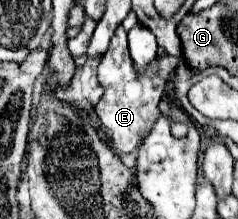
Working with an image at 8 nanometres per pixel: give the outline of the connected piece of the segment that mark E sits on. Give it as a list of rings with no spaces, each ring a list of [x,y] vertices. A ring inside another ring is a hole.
[[[123,26],[115,30],[109,50],[99,62],[99,82],[103,84],[105,94],[97,102],[95,112],[117,152],[121,154],[133,152],[143,142],[143,138],[151,132],[153,124],[161,116],[159,100],[163,96],[165,82],[169,74],[177,68],[177,62],[179,60],[173,56],[163,56],[161,60],[155,60],[151,64],[151,70],[147,70],[147,74],[135,74],[135,70],[131,68],[131,56],[127,54],[127,32],[123,30]]]

